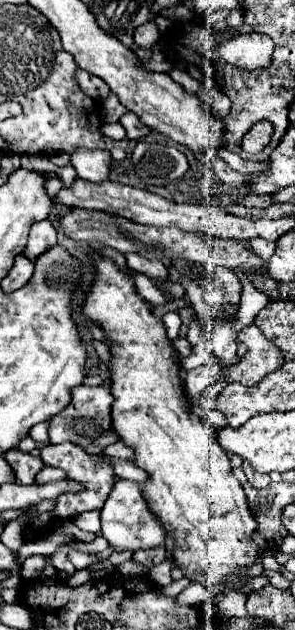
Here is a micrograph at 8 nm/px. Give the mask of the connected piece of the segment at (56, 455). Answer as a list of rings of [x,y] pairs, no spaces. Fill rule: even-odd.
[[[60,443],[60,445],[46,445],[40,449],[40,457],[46,465],[50,467],[60,467],[66,471],[66,477],[70,479],[76,479],[80,481],[86,489],[82,493],[68,493],[68,495],[62,495],[58,497],[58,503],[54,507],[54,511],[48,515],[50,523],[58,523],[58,521],[64,521],[76,513],[84,513],[84,511],[90,511],[90,509],[100,509],[114,485],[112,477],[114,477],[114,471],[108,463],[104,463],[100,457],[92,457],[88,453],[84,453],[80,447],[76,445],[70,445],[70,443]]]

